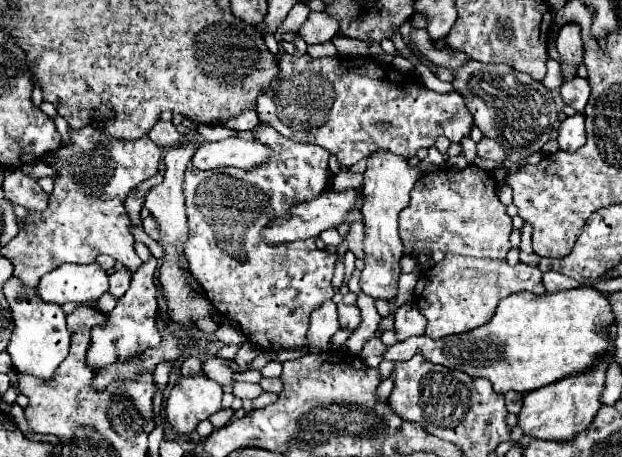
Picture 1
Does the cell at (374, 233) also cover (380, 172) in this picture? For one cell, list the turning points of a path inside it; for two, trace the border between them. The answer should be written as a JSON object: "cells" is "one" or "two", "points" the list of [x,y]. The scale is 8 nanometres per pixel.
{"cells":"one","points":[[378,203]]}

